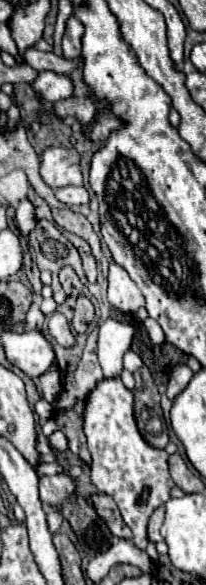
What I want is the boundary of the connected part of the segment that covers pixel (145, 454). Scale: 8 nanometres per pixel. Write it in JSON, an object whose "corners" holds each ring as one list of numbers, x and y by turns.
{"corners":[[119,377,103,379,87,395,83,417,91,453,91,481,99,491,113,495,123,521,133,531,133,545,145,549,149,543,147,521,151,513,169,499,169,491,175,483,167,469,167,451,151,447,143,439,137,429,133,405,133,389,127,389]]}

